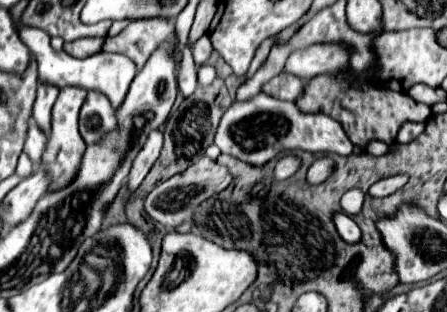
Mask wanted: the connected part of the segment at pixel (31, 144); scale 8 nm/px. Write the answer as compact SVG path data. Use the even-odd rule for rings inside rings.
M31 124L31 126L29 126L29 132L27 132L25 148L23 148L23 152L31 158L31 162L39 164L41 154L43 154L43 148L45 148L45 142L47 142L47 136L41 136L39 130L37 130L37 126Z

